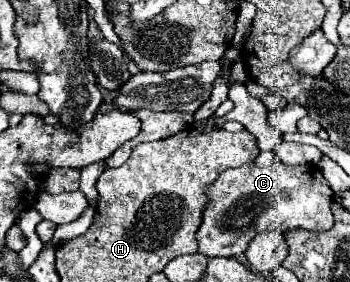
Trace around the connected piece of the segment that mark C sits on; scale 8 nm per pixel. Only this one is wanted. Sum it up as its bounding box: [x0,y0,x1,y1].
[196,151,334,257]

